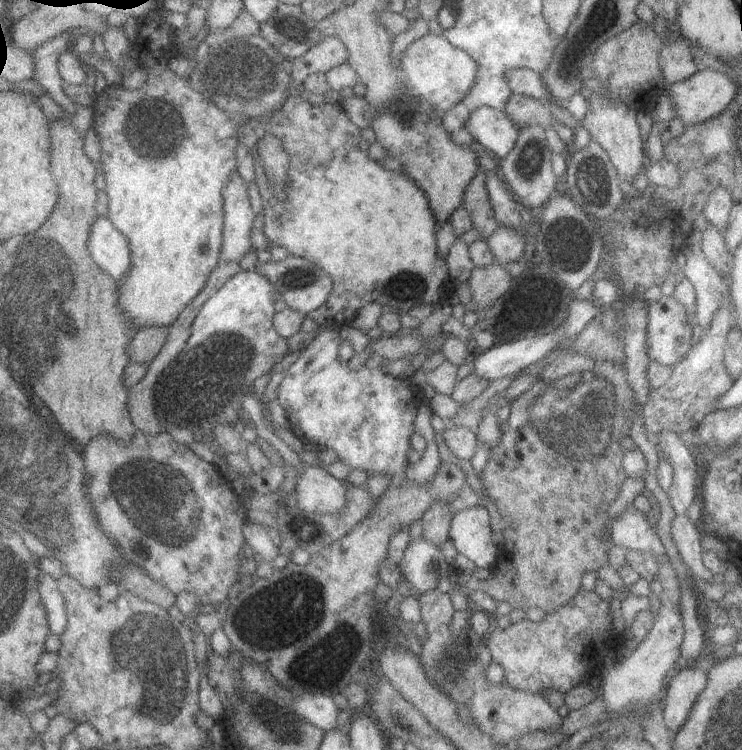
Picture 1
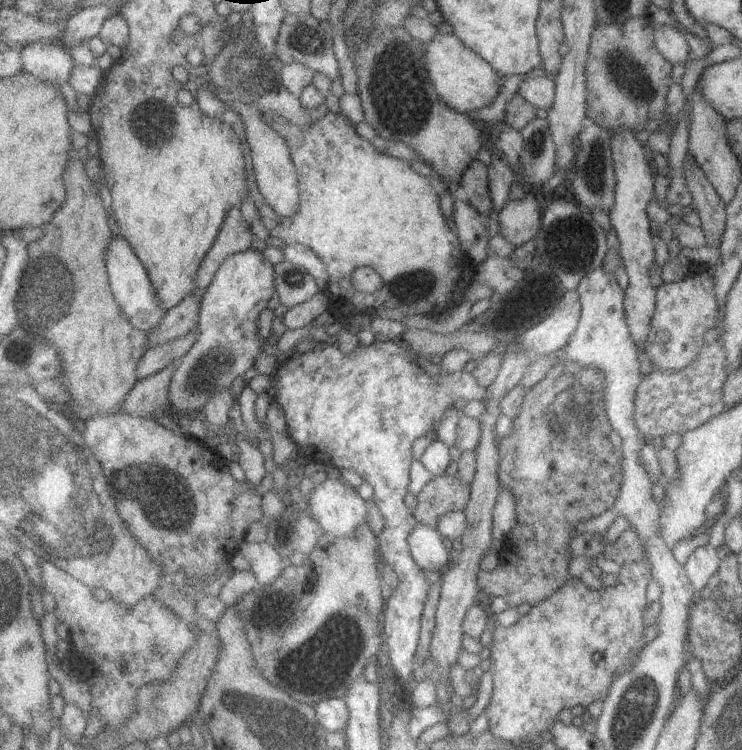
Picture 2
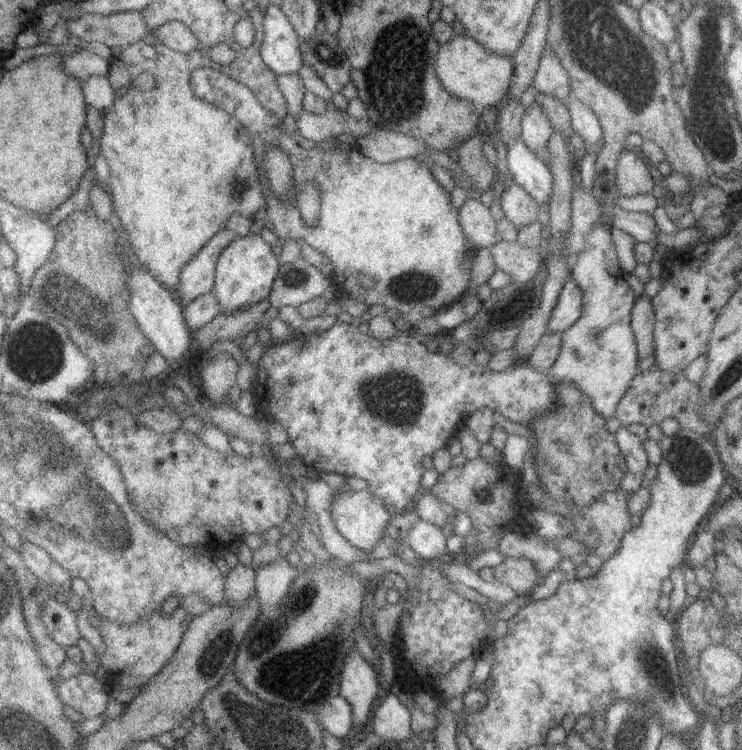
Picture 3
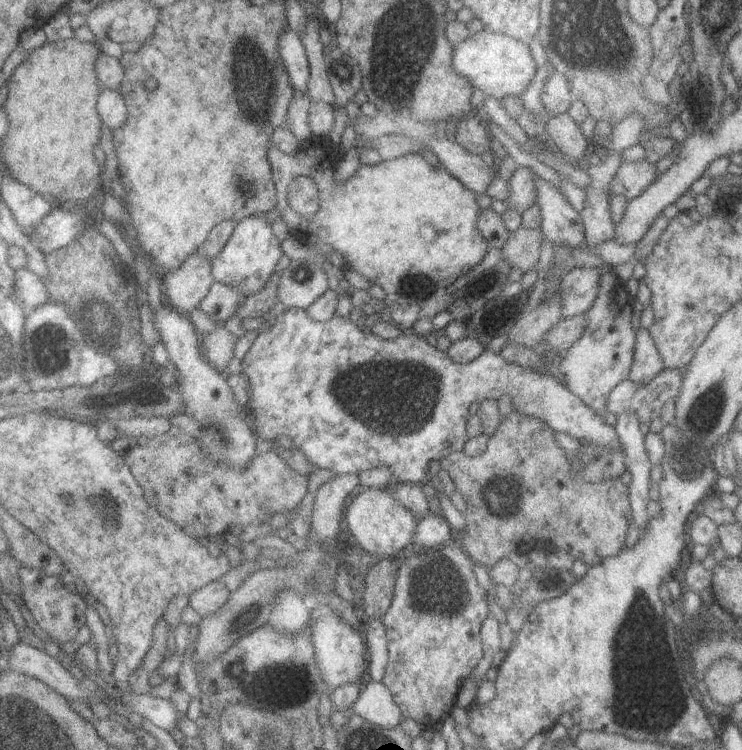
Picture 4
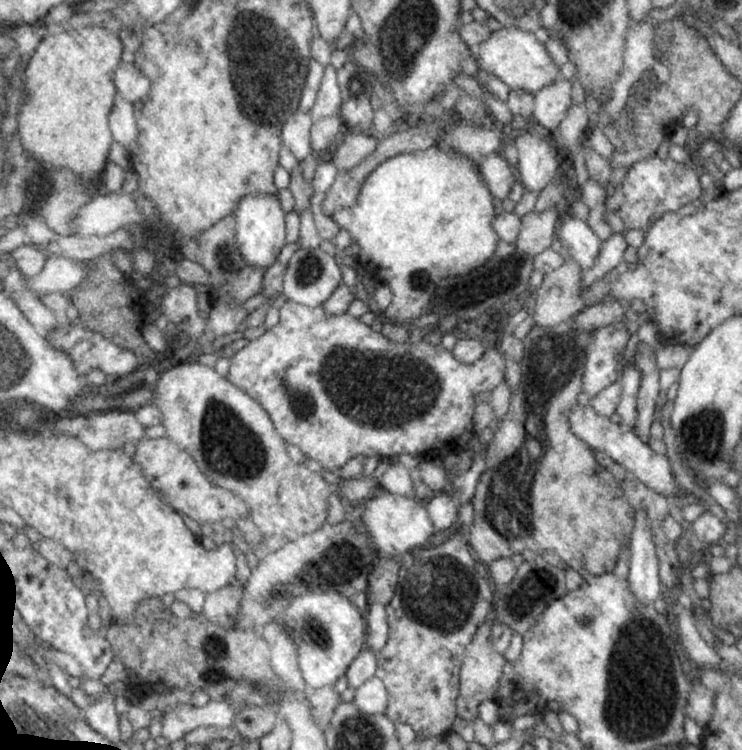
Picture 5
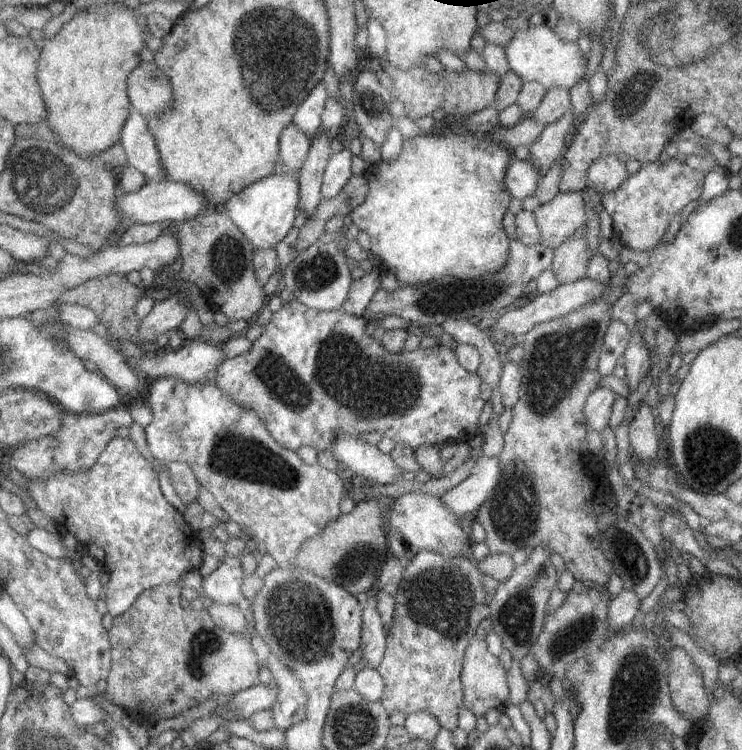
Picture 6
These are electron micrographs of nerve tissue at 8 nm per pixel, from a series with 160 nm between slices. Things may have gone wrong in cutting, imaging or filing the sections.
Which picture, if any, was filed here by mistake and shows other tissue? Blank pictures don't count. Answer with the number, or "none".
none

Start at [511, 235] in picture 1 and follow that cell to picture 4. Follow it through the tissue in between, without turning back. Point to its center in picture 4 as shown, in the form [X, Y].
[521, 196]

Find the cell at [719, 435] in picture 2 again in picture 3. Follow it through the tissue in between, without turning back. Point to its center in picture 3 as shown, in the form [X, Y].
[599, 639]

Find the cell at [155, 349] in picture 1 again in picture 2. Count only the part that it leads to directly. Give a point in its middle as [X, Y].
[179, 322]

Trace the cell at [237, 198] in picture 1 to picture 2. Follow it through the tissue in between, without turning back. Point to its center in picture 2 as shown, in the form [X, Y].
[235, 237]

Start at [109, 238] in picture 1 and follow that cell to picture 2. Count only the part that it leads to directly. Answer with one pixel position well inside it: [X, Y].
[135, 293]

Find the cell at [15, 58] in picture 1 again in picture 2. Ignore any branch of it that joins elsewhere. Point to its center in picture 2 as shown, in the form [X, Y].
[49, 61]

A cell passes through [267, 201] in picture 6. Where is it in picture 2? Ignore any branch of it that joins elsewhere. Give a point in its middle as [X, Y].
[227, 341]

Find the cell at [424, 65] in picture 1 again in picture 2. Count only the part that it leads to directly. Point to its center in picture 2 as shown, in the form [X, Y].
[463, 81]

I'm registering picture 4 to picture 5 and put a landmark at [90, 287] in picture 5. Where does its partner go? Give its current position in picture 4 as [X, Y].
[90, 287]

